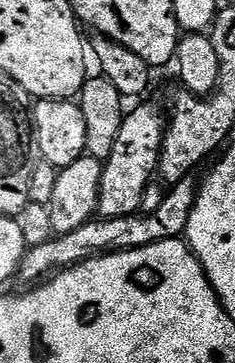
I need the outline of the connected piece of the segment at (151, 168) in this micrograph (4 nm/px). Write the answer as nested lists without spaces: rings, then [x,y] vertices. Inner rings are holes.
[[[137,106],[126,113],[119,128],[119,137],[111,156],[104,159],[101,192],[97,209],[102,218],[122,218],[139,211],[143,196],[150,183],[154,181],[155,171],[161,160],[161,146],[165,143],[167,122],[153,106]]]

